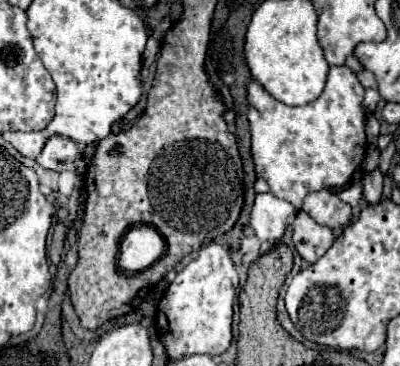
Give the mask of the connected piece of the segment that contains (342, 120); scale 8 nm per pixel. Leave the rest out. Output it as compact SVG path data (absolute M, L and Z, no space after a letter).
M333 66L329 70L329 76L327 76L327 84L325 84L325 90L321 92L321 96L315 100L315 102L309 102L305 106L287 106L279 100L275 100L257 80L253 80L247 88L247 100L249 100L249 126L253 126L251 130L251 154L253 154L253 162L255 162L255 172L257 172L257 178L263 178L271 192L277 196L277 198L283 198L287 202L291 202L295 206L295 210L299 212L301 210L301 202L303 198L309 194L309 192L315 192L315 190L325 190L325 188L339 188L339 186L345 186L353 172L361 166L363 162L363 156L365 156L365 108L363 108L363 94L365 94L365 88L359 84L359 80L355 78L353 70L347 68L347 66Z

